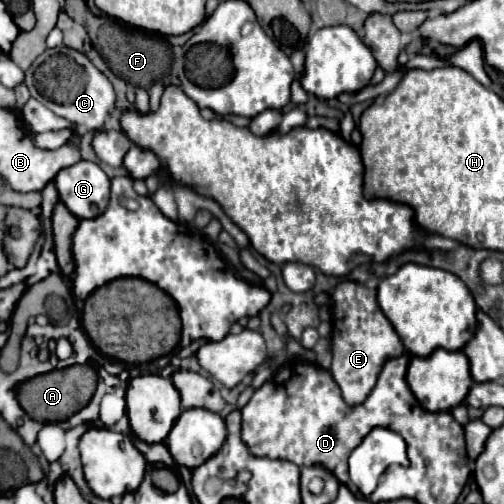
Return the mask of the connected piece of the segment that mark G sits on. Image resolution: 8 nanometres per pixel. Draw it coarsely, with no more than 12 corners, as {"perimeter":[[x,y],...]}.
{"perimeter":[[95,162],[55,176],[59,200],[77,218],[99,216],[109,176]]}

